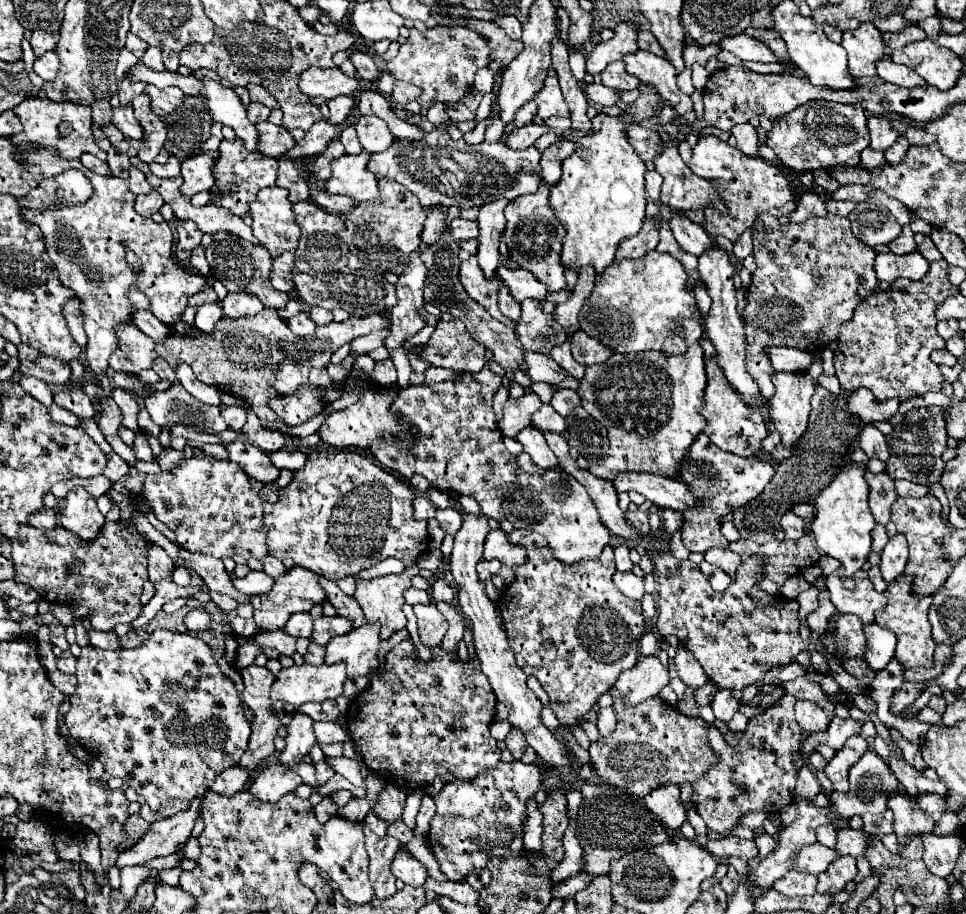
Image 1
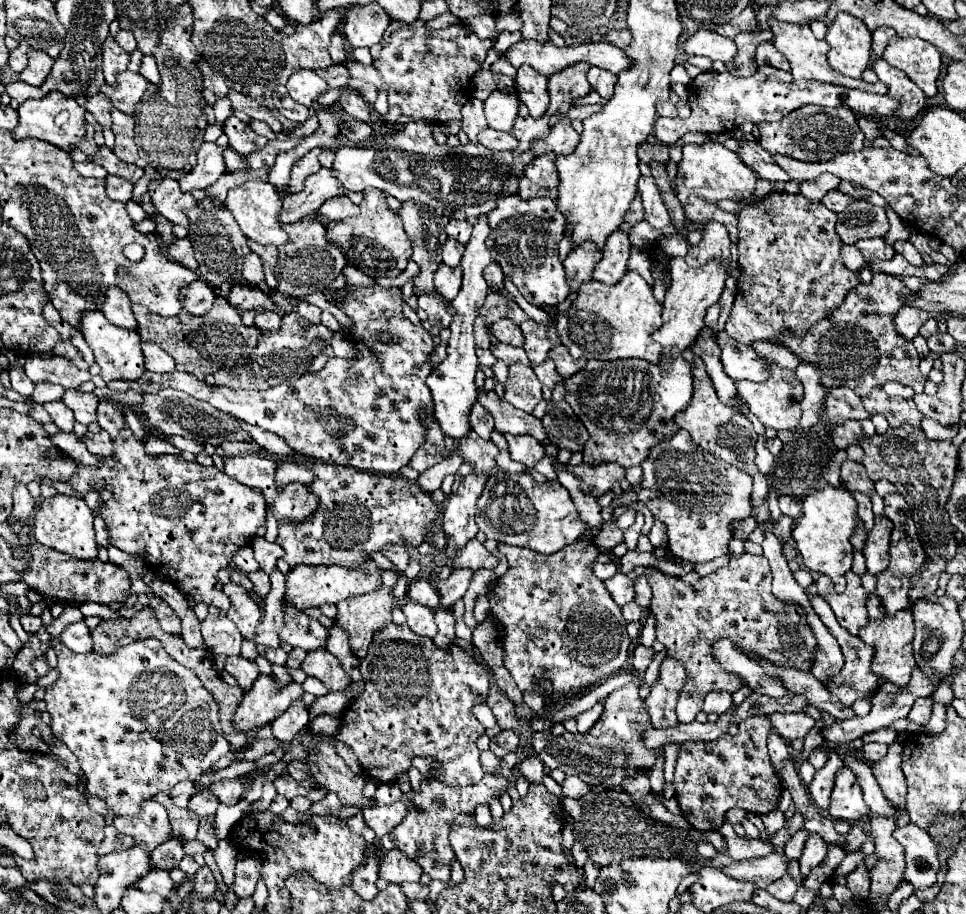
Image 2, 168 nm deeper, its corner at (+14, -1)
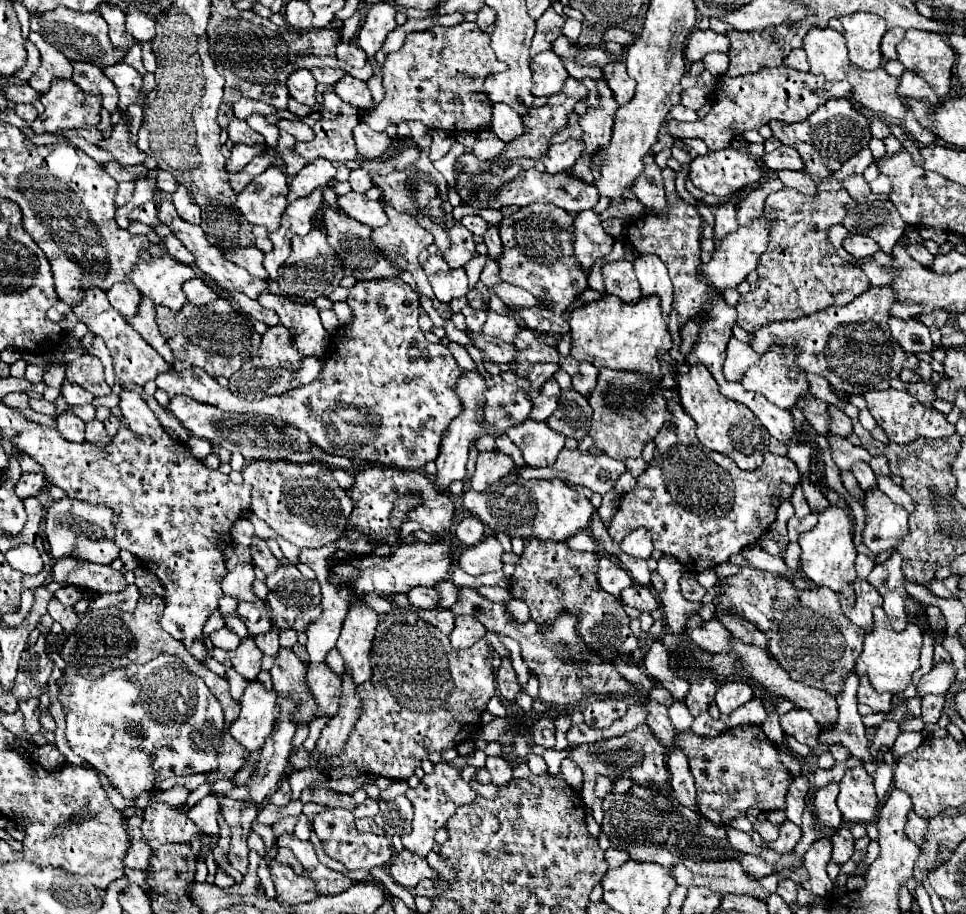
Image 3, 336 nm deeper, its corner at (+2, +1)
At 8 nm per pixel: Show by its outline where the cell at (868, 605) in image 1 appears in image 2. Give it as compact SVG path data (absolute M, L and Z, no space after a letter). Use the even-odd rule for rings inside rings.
M852 572L846 574L846 590L842 594L834 592L828 594L824 600L830 604L838 624L846 628L850 634L858 634L858 630L868 624L868 610L866 610L868 596L864 594L860 578L856 574Z

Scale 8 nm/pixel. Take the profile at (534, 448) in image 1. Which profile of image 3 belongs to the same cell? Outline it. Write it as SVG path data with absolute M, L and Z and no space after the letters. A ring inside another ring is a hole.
M522 422L506 432L506 436L522 450L528 466L552 466L564 448L566 436L552 430L546 422Z

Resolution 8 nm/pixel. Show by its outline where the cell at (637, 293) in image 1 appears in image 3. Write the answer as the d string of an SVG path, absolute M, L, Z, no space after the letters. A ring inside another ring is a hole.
M606 296L588 306L580 306L572 312L572 348L570 356L578 362L590 362L592 366L610 368L610 370L628 370L648 374L652 380L660 380L660 362L658 354L664 354L672 348L668 326L662 320L660 302L656 296L642 298L636 306L628 306L616 296Z

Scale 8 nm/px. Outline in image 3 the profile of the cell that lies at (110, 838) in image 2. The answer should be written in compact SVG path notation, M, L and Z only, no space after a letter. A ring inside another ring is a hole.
M130 826L130 834L132 834L132 844L128 856L124 858L124 866L132 870L144 870L152 854L152 848L148 846L148 842L144 842L144 834L140 834L138 826Z

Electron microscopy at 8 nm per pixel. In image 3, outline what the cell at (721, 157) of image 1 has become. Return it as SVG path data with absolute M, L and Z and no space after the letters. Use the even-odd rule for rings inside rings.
M726 148L696 156L690 164L690 178L696 188L718 198L728 198L730 194L760 182L762 170L746 152Z

